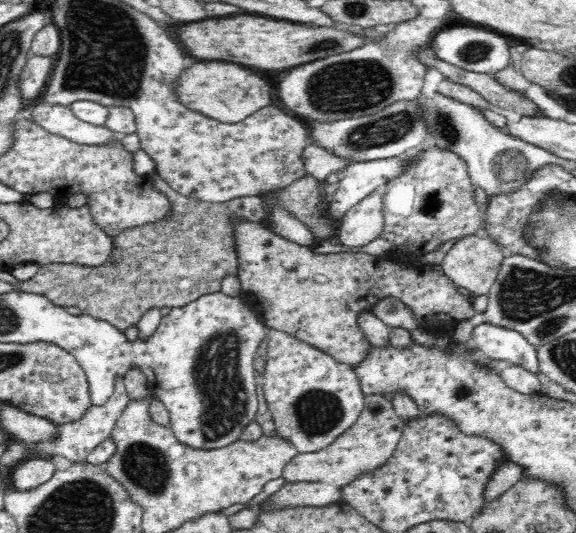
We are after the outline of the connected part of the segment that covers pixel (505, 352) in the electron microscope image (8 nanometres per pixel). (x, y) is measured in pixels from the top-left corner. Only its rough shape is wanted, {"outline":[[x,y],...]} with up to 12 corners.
{"outline":[[481,322],[470,342],[493,361],[535,374],[536,346],[512,328]]}

